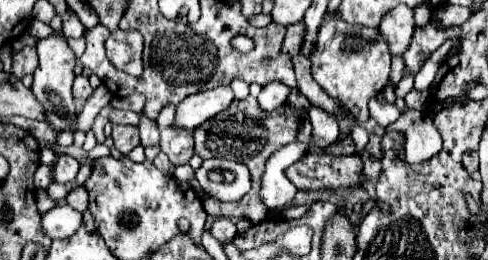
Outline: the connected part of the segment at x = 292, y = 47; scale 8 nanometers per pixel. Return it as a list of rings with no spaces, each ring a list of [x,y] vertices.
[[[302,22],[286,28],[286,36],[284,36],[280,52],[288,54],[288,56],[294,56],[294,54],[298,54],[298,44],[300,42],[302,42]]]

